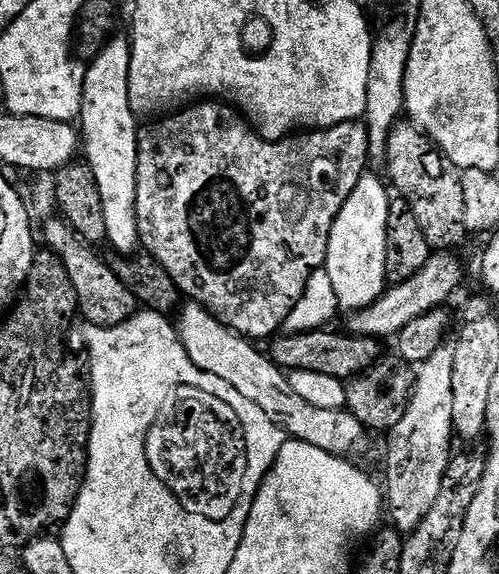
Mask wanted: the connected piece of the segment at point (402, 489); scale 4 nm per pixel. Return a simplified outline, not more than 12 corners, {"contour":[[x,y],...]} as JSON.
{"contour":[[454,346],[417,366],[389,430],[384,505],[413,533],[432,511],[456,434]]}

